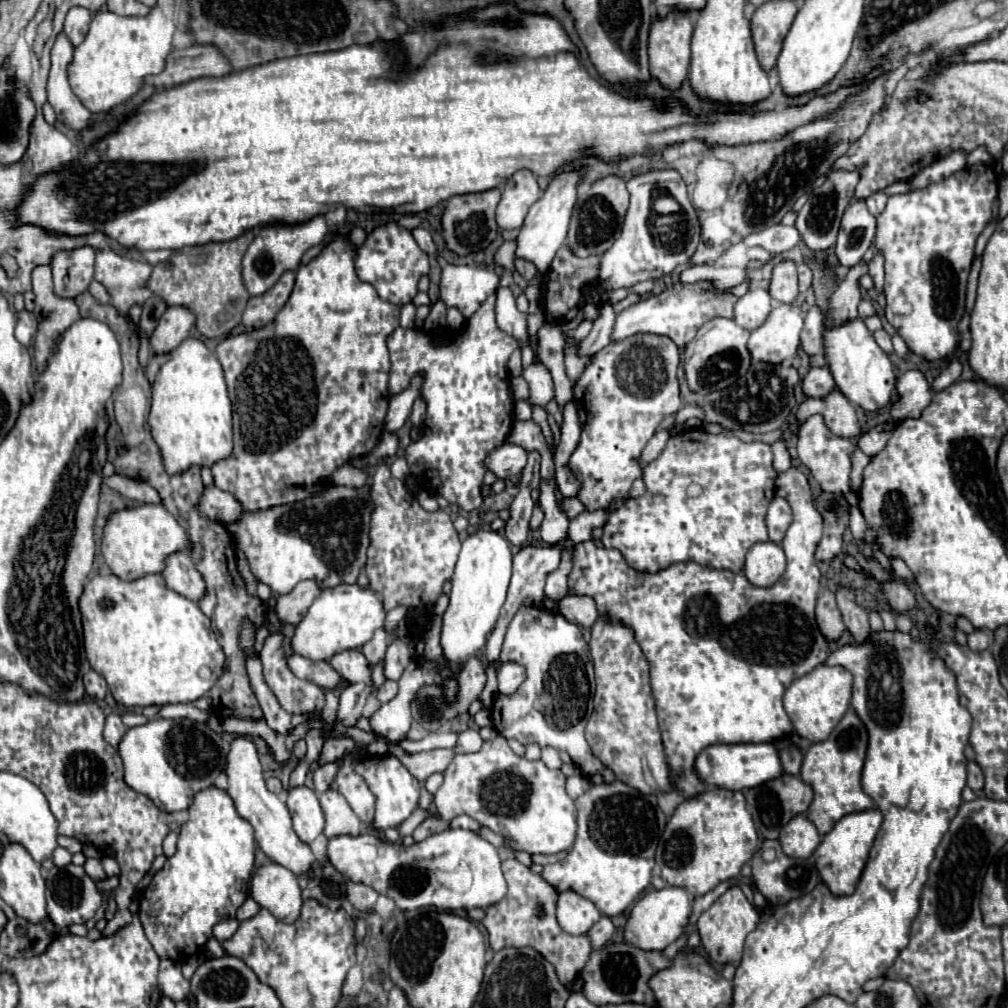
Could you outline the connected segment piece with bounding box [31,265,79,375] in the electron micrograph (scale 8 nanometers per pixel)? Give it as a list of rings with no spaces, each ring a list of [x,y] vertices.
[[[37,265],[31,273],[35,293],[35,315],[39,321],[35,337],[35,371],[41,375],[53,355],[51,347],[55,335],[65,331],[79,319],[79,309],[73,299],[61,299],[53,291],[53,275],[50,265]]]

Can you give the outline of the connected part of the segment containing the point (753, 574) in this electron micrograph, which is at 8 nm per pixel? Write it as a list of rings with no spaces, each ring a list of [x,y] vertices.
[[[765,541],[765,543],[755,543],[755,547],[747,551],[743,573],[751,585],[771,587],[773,583],[779,581],[783,571],[785,571],[785,553],[781,545]]]

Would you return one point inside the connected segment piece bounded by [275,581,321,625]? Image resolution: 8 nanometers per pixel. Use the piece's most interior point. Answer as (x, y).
(290, 608)

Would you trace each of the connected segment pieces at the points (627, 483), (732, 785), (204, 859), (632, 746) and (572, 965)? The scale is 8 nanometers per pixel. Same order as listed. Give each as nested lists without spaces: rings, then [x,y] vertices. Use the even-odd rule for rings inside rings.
[[[633,335],[619,343],[609,343],[591,357],[587,371],[573,387],[575,405],[581,419],[581,441],[573,451],[569,467],[583,483],[579,499],[589,511],[607,509],[617,497],[627,497],[633,479],[641,477],[637,463],[641,449],[659,429],[667,415],[681,409],[677,383],[679,347],[669,337]]]
[[[739,743],[739,745],[711,745],[703,749],[695,761],[699,777],[707,785],[725,787],[731,791],[751,789],[783,775],[781,757],[773,743]]]
[[[207,789],[195,795],[189,807],[189,821],[181,825],[177,853],[167,859],[163,869],[155,873],[151,885],[139,901],[139,917],[147,939],[161,959],[171,959],[181,963],[181,949],[203,949],[213,937],[213,927],[217,921],[235,917],[235,911],[245,903],[247,889],[243,879],[251,879],[255,867],[255,837],[253,827],[241,819],[235,811],[231,797],[221,789]]]
[[[601,613],[591,629],[589,649],[597,679],[593,713],[585,729],[591,751],[629,787],[653,795],[669,791],[669,771],[649,685],[649,661],[635,641],[633,631],[623,621],[613,621],[607,613]]]
[[[505,859],[503,861],[503,875],[507,881],[507,895],[495,903],[489,905],[485,911],[485,917],[481,919],[481,923],[485,925],[487,933],[489,933],[489,943],[493,951],[501,951],[505,947],[533,947],[535,951],[539,951],[557,971],[559,981],[563,985],[571,985],[577,975],[583,971],[589,953],[591,953],[591,943],[587,939],[587,935],[567,935],[557,919],[555,919],[555,911],[557,911],[557,899],[559,893],[555,887],[551,887],[541,875],[533,873],[529,867],[521,865],[517,859]]]

